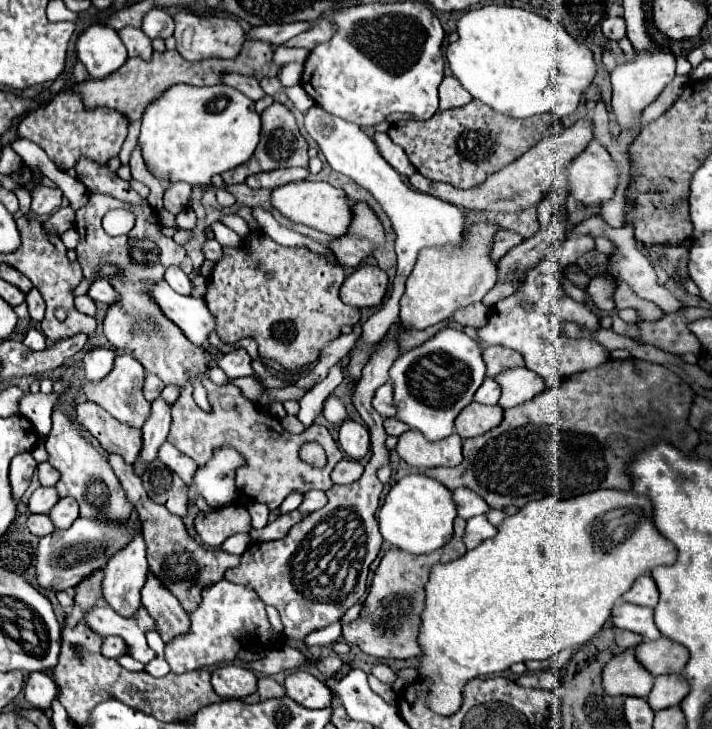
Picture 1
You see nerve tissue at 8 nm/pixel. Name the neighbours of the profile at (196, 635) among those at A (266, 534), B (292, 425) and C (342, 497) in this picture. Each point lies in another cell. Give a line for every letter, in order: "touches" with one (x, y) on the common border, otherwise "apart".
A: apart
B: apart
C: touches (247, 585)

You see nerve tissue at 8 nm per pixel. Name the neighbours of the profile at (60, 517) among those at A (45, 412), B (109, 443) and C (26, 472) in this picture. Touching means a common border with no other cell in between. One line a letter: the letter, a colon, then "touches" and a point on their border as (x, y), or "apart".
A: apart
B: apart
C: apart

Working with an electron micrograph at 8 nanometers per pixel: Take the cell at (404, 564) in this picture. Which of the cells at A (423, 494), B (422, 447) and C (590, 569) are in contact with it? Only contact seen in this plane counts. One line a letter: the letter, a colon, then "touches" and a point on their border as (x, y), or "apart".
A: touches (430, 551)
B: apart
C: touches (424, 598)

